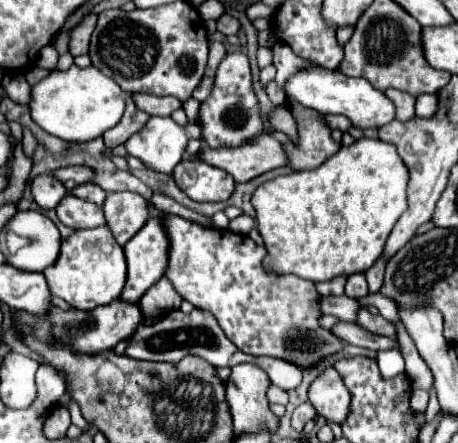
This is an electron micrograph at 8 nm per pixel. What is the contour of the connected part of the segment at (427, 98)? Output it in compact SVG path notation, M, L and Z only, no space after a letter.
M424 93L424 95L418 95L416 97L416 115L420 117L430 117L434 115L434 109L436 109L436 95L434 93Z

